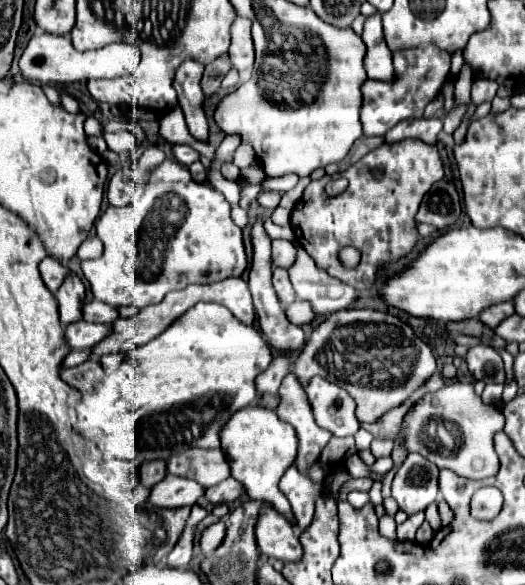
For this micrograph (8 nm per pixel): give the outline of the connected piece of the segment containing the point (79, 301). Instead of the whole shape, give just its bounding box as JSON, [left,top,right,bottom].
[54,274,86,326]

